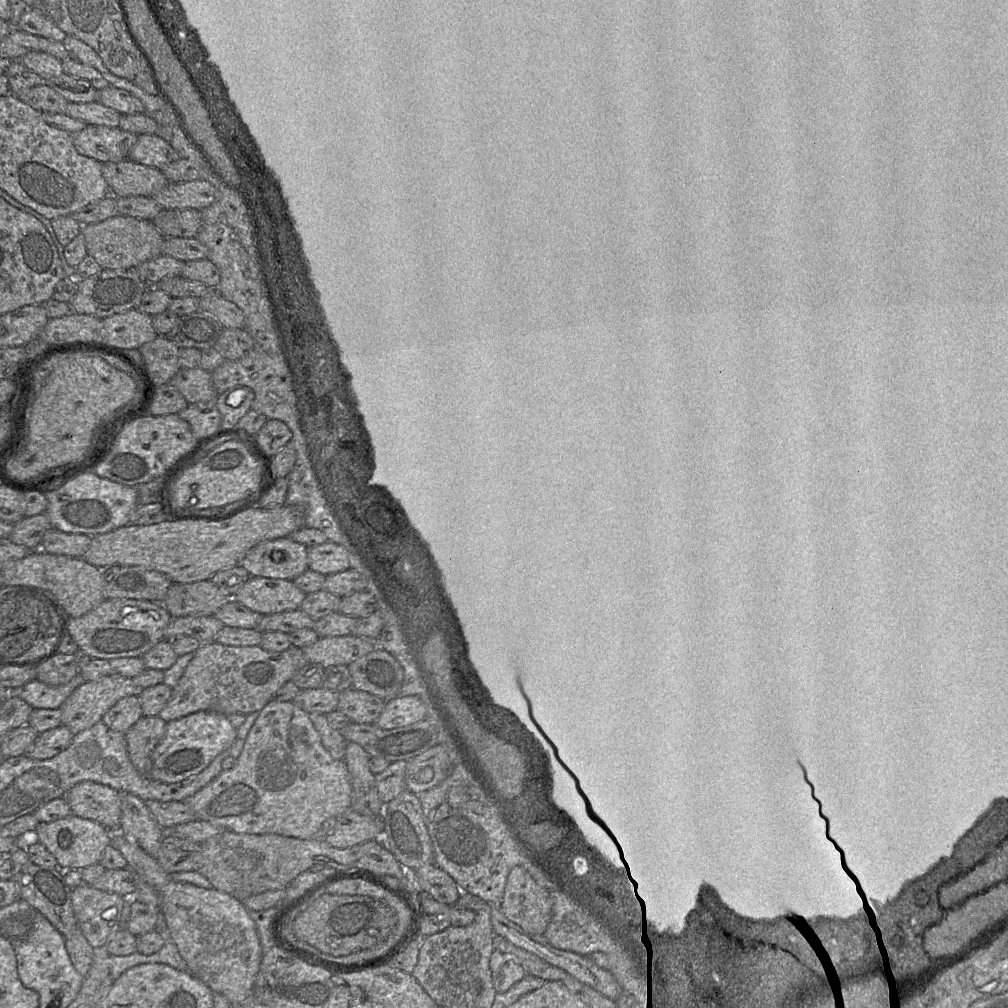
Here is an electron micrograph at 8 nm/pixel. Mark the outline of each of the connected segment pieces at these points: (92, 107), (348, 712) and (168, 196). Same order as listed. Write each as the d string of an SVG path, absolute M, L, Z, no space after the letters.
M98 101L89 103L69 102L65 114L84 122L86 125L102 125L108 127L118 127L121 114Z
M350 687L340 692L336 710L346 715L351 722L375 723L386 703L383 698Z
M205 179L184 183L168 183L153 199L164 209L202 210L217 199L217 190Z

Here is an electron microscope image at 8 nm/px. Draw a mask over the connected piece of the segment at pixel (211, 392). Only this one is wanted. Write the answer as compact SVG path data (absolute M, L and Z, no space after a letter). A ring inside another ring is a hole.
M180 368L170 382L188 404L213 402L218 393L211 372L197 368Z

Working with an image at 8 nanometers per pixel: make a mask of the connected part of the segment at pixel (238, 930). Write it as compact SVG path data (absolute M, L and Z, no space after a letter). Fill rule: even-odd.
M119 831L114 833L113 844L126 859L127 868L159 893L167 936L176 944L188 971L206 983L214 993L226 997L232 1007L246 1000L264 955L249 910L241 901L222 891L174 881L154 857Z

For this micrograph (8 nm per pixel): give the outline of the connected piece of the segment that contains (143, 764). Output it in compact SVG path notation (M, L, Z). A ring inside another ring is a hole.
M142 716L126 733L127 752L135 769L149 777L151 755L166 730L166 722L157 716Z

